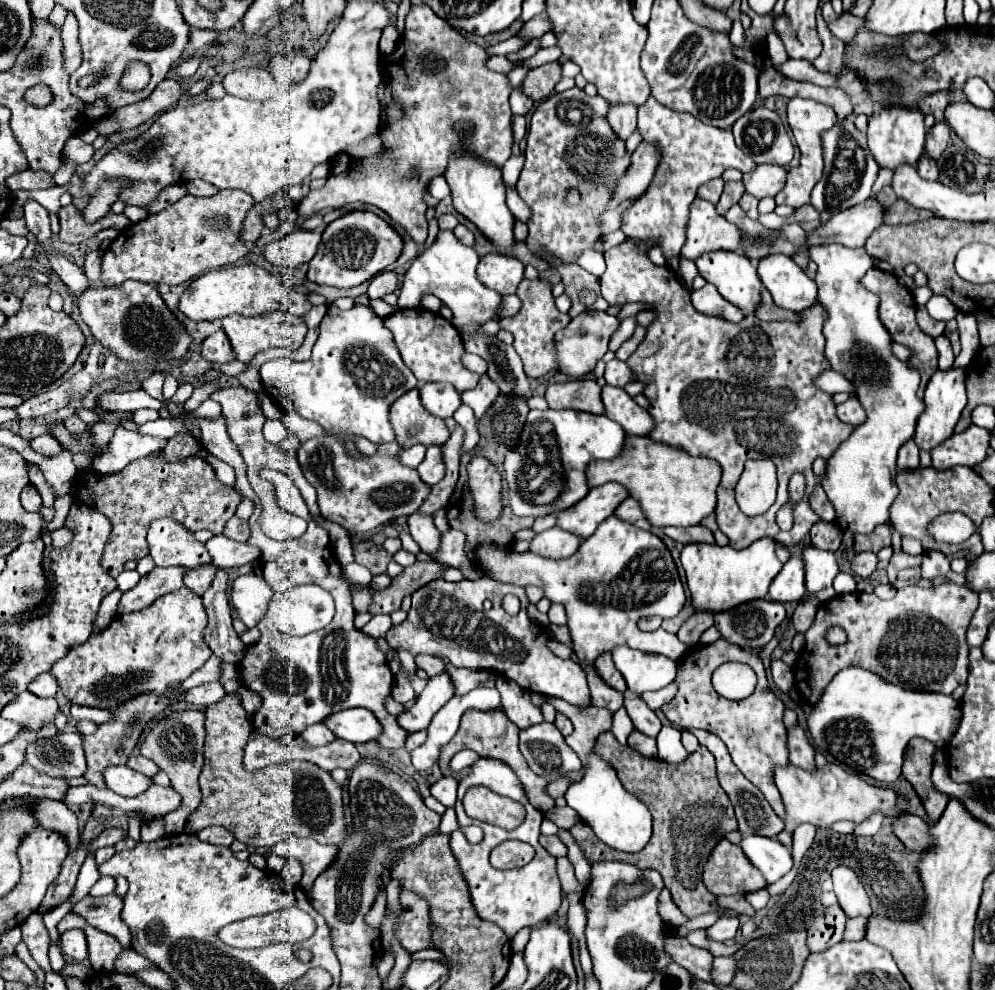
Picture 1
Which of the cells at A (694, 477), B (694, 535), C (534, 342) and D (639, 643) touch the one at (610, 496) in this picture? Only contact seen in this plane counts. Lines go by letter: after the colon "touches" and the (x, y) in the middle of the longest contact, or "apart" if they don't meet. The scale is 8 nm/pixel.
A: touches (610, 482)
B: apart
C: apart
D: touches (597, 527)

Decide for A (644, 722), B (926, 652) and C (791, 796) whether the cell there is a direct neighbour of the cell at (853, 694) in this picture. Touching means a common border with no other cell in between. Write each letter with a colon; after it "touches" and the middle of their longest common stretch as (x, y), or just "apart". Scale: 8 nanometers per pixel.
A: apart
B: touches (883, 678)
C: touches (849, 768)

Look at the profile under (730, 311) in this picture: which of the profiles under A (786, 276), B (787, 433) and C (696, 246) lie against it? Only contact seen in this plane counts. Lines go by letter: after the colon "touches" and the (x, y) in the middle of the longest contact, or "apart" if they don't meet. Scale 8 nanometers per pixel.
A: apart
B: touches (713, 315)
C: apart

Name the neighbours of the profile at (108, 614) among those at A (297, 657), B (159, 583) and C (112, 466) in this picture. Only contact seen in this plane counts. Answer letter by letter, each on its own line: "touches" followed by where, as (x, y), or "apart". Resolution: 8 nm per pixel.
A: apart
B: touches (117, 604)
C: apart

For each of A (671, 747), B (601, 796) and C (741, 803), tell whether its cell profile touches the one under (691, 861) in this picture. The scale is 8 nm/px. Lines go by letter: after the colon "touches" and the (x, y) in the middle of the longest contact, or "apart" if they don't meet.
A: touches (669, 763)
B: touches (629, 792)
C: touches (721, 785)

